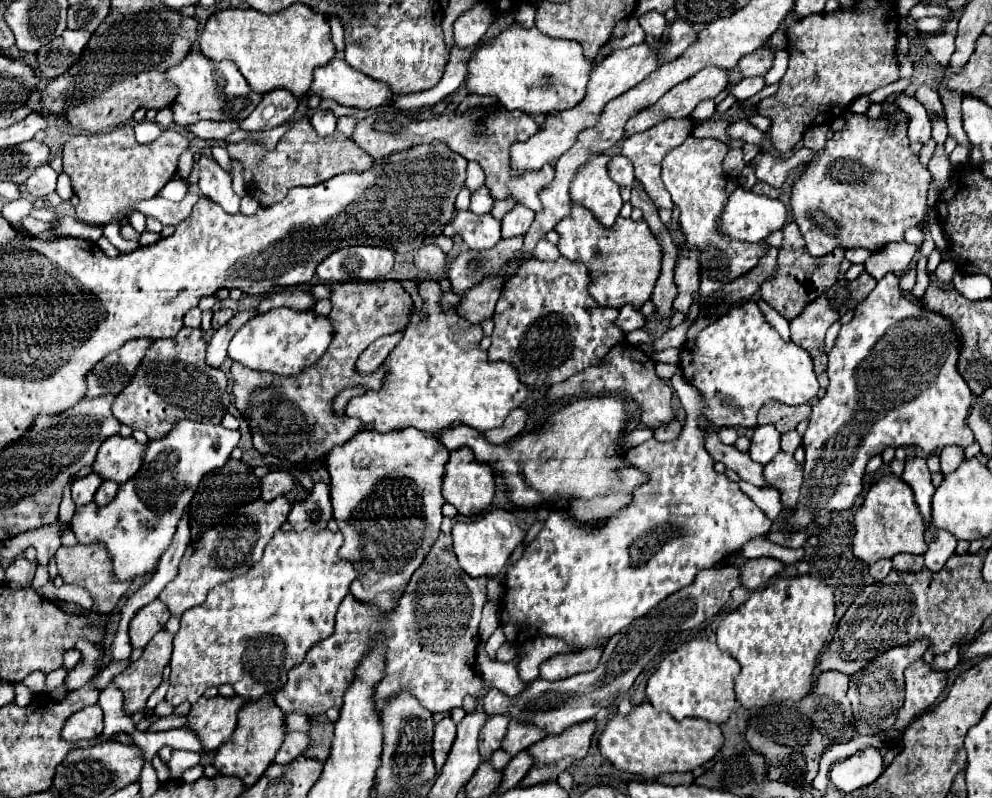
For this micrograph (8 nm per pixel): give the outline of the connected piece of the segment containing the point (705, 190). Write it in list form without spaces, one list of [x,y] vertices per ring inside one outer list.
[[[688,136],[680,146],[670,150],[662,160],[662,182],[666,190],[672,194],[674,204],[680,208],[682,234],[686,236],[686,242],[690,246],[698,246],[702,250],[702,258],[700,258],[702,298],[710,296],[718,288],[724,288],[726,282],[732,282],[744,272],[752,270],[758,264],[758,258],[764,254],[764,244],[724,240],[716,230],[710,230],[710,226],[716,226],[718,220],[716,212],[722,212],[724,200],[728,200],[728,194],[724,192],[726,178],[722,176],[722,160],[726,152],[728,152],[726,144],[716,138]]]

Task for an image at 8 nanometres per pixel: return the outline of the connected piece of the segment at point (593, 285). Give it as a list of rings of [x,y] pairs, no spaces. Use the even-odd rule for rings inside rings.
[[[572,204],[572,214],[556,226],[556,232],[560,232],[558,248],[560,248],[562,256],[566,256],[568,260],[580,260],[586,266],[590,266],[588,292],[594,296],[594,300],[600,306],[620,308],[622,304],[634,304],[636,308],[640,308],[650,298],[652,288],[656,284],[656,278],[660,274],[662,254],[660,254],[660,244],[658,244],[656,236],[648,230],[648,224],[644,220],[634,222],[632,218],[618,218],[612,228],[604,228],[602,224],[598,224],[598,220],[586,208]]]

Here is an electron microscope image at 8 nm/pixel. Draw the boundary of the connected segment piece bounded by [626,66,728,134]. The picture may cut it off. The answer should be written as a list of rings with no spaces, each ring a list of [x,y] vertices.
[[[712,66],[702,68],[696,76],[688,78],[688,80],[684,80],[682,84],[678,84],[676,88],[668,90],[668,92],[666,92],[656,104],[652,104],[652,106],[640,110],[636,116],[632,116],[632,118],[628,120],[628,124],[626,124],[626,134],[644,132],[644,130],[652,128],[654,124],[658,124],[658,122],[662,122],[662,120],[668,120],[668,118],[674,118],[674,120],[688,118],[688,116],[692,114],[692,110],[696,108],[698,102],[702,102],[702,100],[706,100],[706,98],[714,98],[714,96],[718,96],[718,94],[726,88],[726,84],[728,84],[728,76],[726,76],[724,70],[720,70],[720,68],[712,68]]]

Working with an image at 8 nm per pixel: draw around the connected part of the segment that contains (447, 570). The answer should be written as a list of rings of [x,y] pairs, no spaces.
[[[440,532],[438,542],[414,572],[394,610],[382,612],[376,604],[360,604],[352,594],[342,600],[332,636],[312,646],[302,664],[288,672],[284,686],[274,692],[274,702],[284,714],[298,712],[310,718],[322,716],[330,708],[340,710],[344,694],[356,678],[356,666],[374,640],[386,646],[386,674],[372,694],[376,712],[382,712],[388,700],[400,692],[410,692],[432,714],[462,708],[466,696],[484,696],[490,686],[476,672],[474,660],[480,642],[478,622],[486,602],[486,580],[472,578],[460,568],[452,552],[452,536]]]

